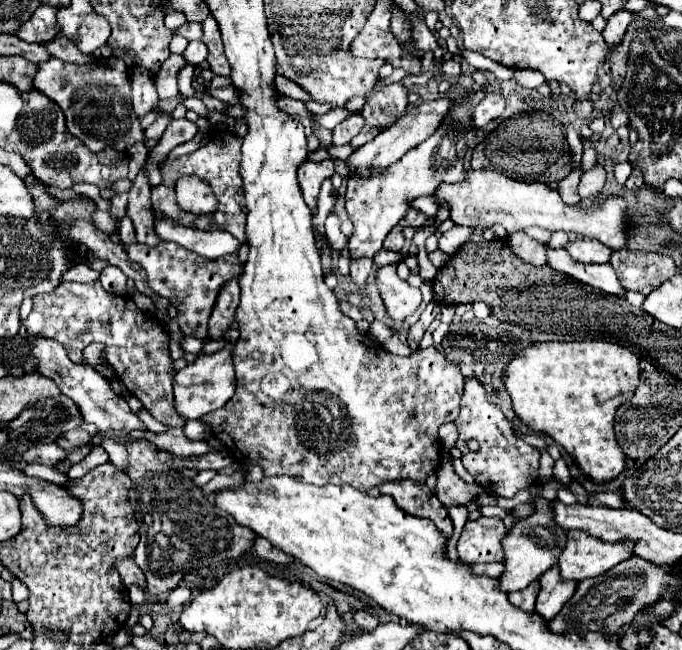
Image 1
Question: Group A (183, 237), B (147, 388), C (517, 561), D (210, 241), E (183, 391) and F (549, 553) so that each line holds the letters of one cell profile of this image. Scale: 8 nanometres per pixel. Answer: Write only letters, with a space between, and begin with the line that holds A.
A D
B
C F
E

